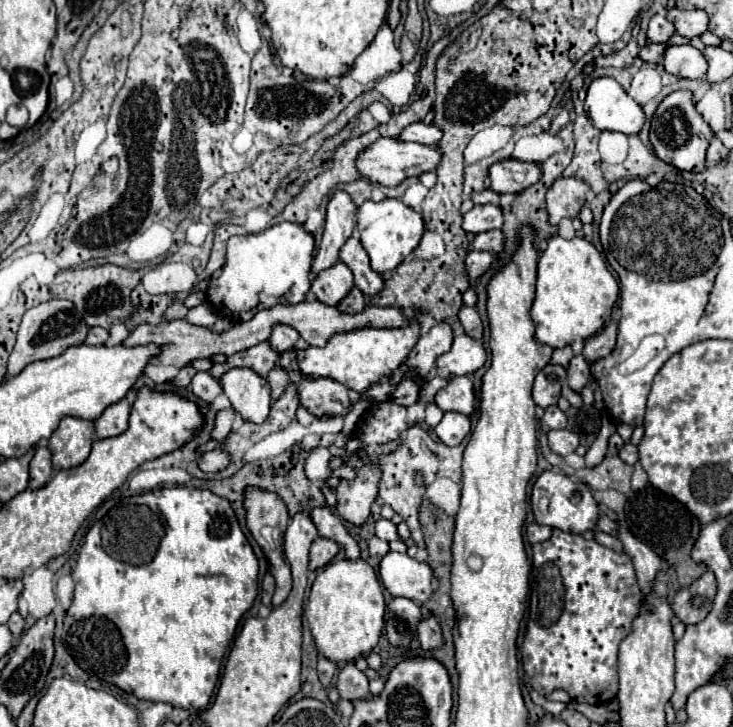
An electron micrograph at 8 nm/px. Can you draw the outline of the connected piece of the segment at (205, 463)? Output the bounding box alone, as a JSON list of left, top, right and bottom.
[199,445,229,471]

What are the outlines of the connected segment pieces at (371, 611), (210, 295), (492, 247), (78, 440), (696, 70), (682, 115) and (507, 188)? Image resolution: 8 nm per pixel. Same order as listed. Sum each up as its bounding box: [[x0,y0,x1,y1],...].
[[305,559,385,663],[207,223,315,321],[471,229,503,253],[49,417,95,469],[663,45,707,79],[649,91,713,173],[489,159,541,193]]

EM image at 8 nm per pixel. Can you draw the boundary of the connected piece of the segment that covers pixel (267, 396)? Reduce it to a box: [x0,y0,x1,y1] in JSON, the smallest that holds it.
[219,367,271,421]

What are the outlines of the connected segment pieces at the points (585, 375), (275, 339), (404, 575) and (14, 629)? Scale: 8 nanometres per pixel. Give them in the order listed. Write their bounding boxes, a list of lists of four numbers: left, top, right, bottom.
[[567,355,589,393],[269,325,299,353],[379,551,435,603],[7,613,25,641]]

